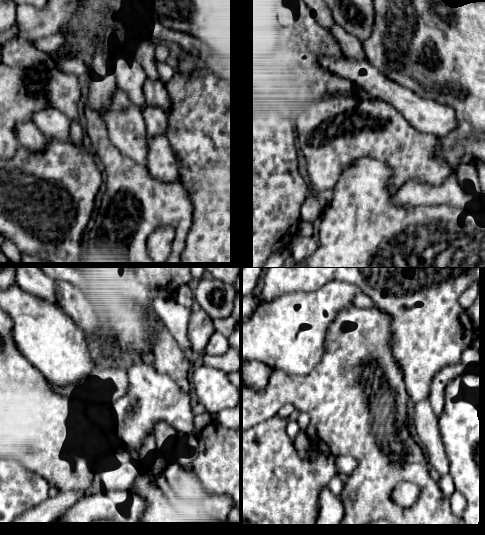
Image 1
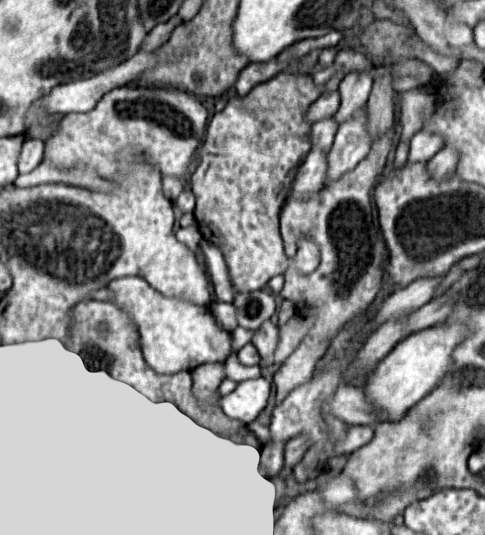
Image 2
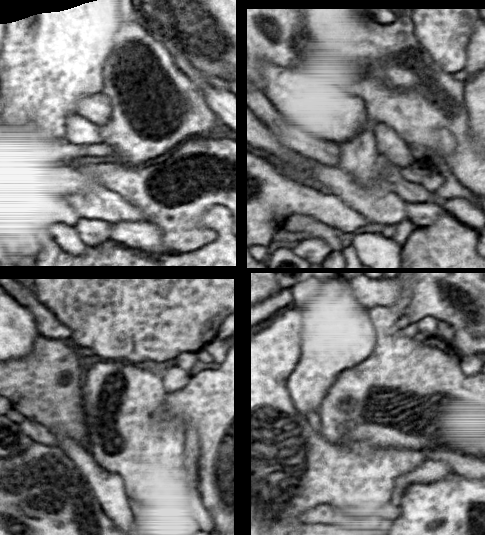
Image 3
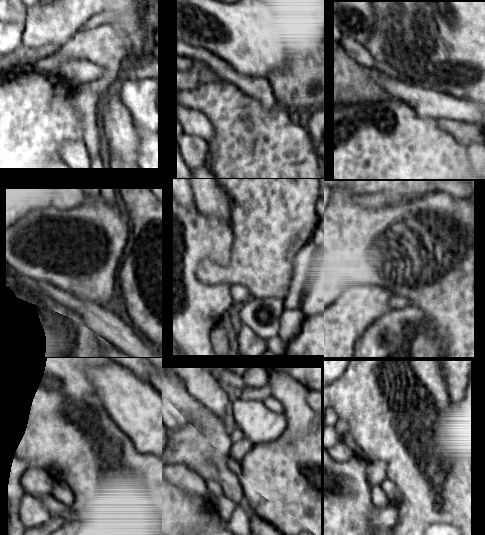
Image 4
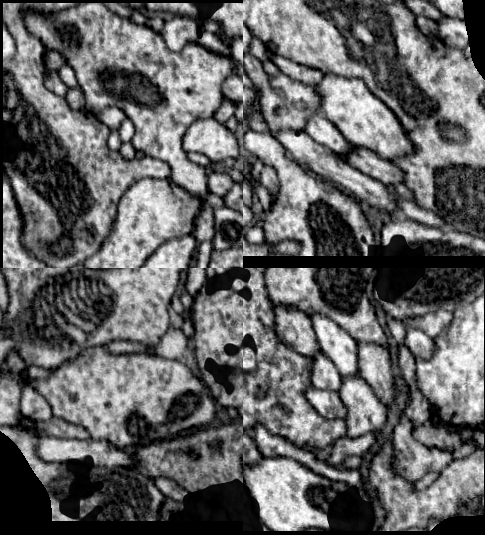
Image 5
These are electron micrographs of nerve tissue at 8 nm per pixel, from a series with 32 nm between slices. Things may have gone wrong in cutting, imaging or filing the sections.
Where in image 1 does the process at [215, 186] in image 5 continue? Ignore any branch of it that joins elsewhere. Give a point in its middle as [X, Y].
[217, 345]

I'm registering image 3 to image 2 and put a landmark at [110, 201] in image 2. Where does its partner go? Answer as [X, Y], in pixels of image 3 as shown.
[204, 434]

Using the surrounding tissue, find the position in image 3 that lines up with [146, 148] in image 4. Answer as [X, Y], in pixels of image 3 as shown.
[96, 202]

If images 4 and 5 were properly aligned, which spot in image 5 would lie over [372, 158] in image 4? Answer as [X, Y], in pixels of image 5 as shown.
[146, 388]

